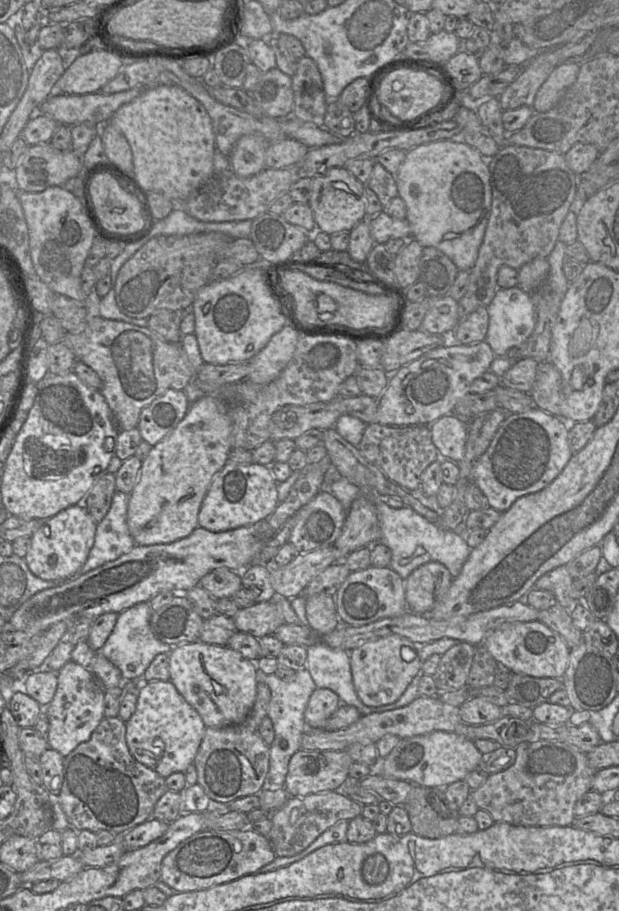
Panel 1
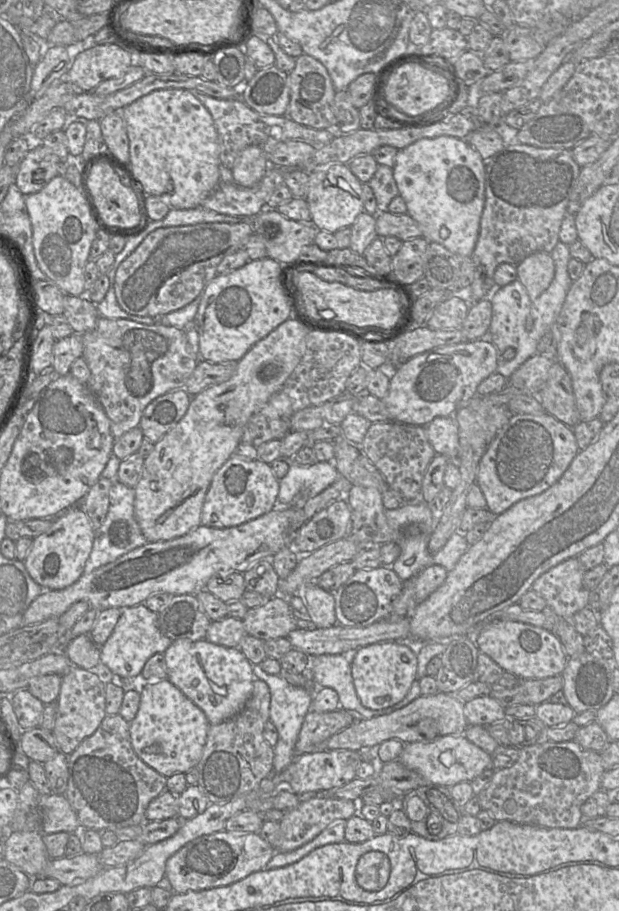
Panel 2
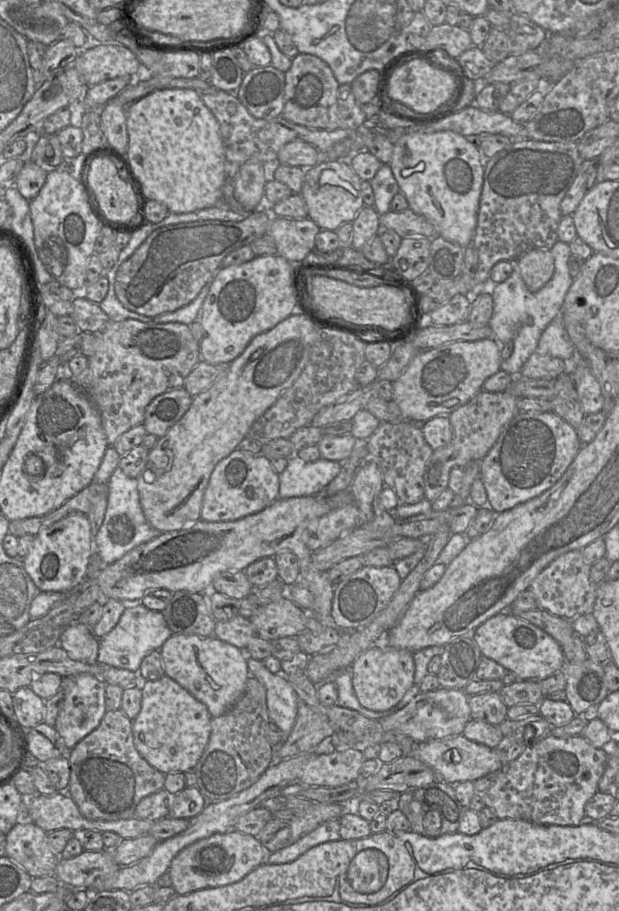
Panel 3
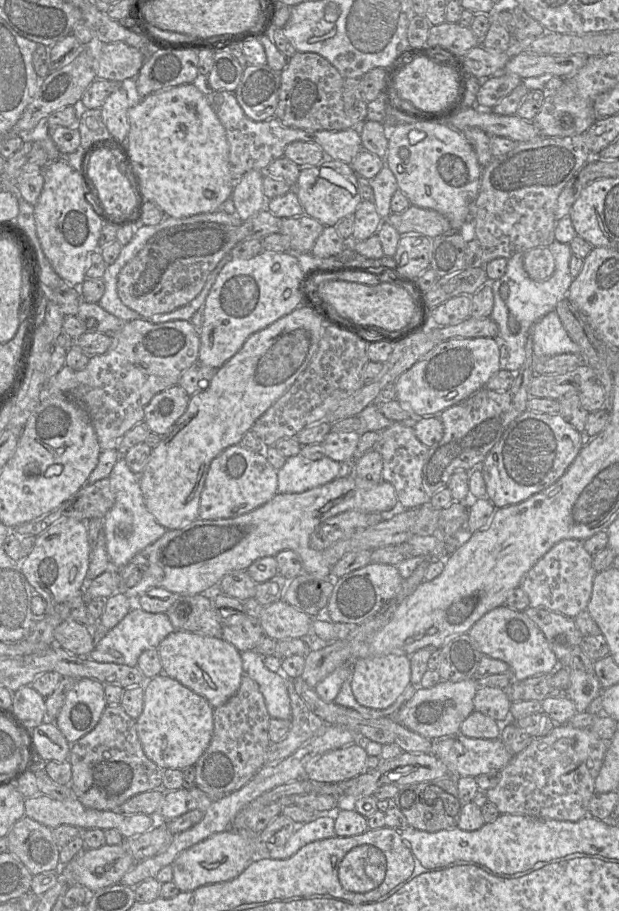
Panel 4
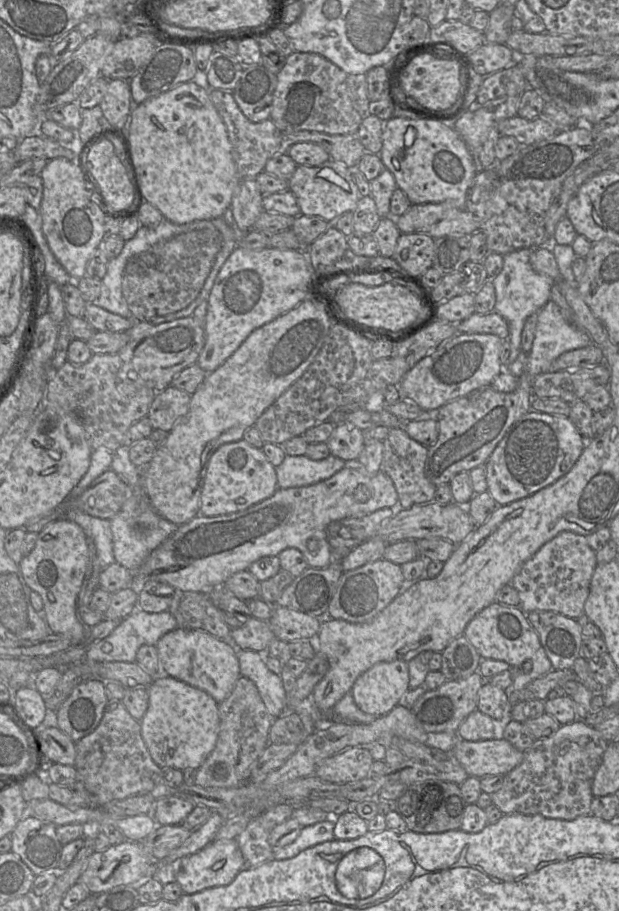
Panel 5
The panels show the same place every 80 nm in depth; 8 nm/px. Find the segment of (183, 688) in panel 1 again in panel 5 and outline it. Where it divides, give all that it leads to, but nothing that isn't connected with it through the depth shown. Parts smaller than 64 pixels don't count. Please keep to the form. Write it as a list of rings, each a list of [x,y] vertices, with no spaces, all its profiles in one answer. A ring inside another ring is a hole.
[[[177,628],[164,634],[156,648],[160,671],[211,695],[221,703],[232,692],[241,676],[236,647],[230,640],[221,640],[204,630]]]

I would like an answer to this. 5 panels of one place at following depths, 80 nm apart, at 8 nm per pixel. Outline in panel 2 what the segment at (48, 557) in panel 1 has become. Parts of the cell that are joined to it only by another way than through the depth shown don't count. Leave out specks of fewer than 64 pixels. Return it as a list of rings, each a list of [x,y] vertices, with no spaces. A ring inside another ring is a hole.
[[[73,506],[54,519],[51,527],[33,539],[23,560],[31,578],[45,589],[60,590],[75,583],[84,573],[93,547],[95,530],[80,506]]]

